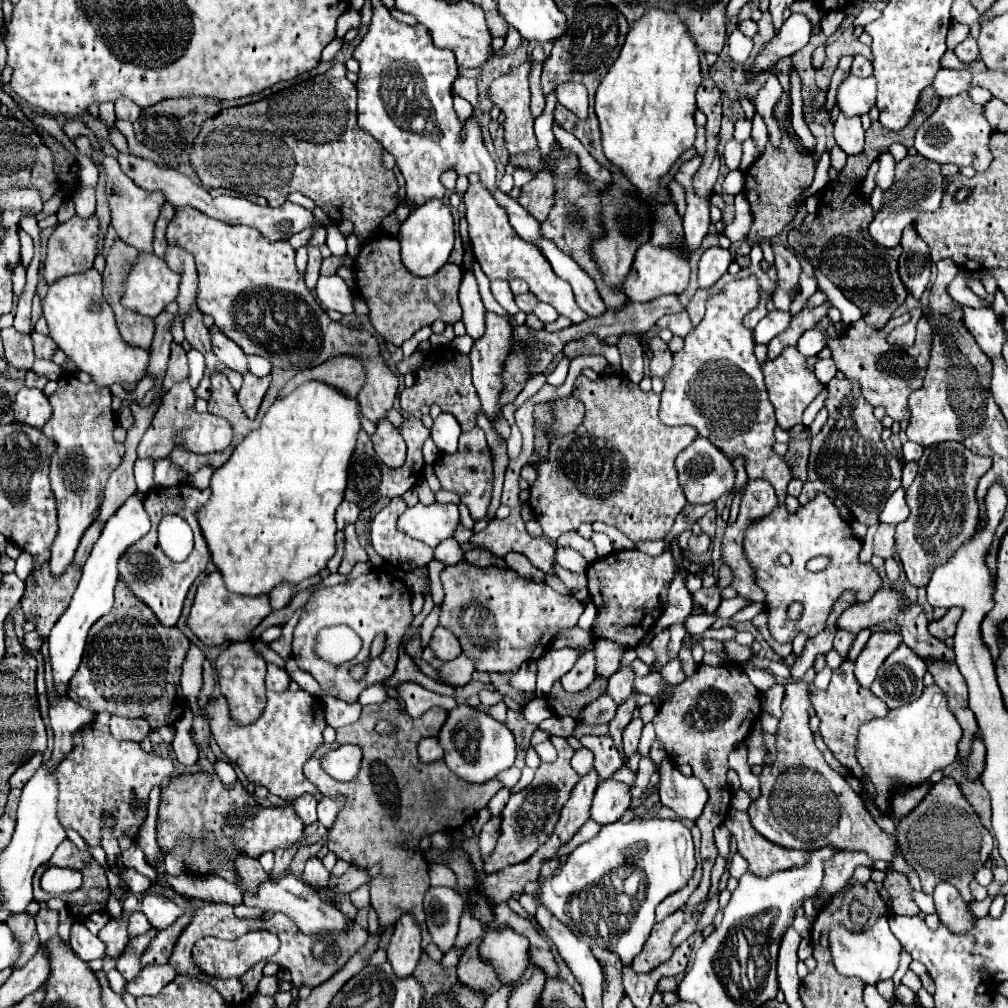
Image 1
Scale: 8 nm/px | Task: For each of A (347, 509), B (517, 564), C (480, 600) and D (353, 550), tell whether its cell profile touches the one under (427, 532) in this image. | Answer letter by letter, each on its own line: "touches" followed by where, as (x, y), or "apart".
A: apart
B: apart
C: apart
D: apart

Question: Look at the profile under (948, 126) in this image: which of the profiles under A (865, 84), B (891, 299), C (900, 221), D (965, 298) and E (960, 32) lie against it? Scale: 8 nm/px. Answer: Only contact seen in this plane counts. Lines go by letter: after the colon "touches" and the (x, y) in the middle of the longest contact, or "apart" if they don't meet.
A: apart
B: touches (924, 120)
C: touches (929, 159)
D: apart
E: apart

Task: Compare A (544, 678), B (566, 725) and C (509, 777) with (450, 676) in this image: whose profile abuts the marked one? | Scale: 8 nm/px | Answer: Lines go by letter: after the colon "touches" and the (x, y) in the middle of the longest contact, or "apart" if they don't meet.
A: apart
B: apart
C: apart

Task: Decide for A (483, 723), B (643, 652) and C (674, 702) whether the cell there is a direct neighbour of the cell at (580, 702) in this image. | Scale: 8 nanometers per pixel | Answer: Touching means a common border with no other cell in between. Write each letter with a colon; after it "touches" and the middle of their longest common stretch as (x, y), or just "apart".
A: apart
B: apart
C: apart

